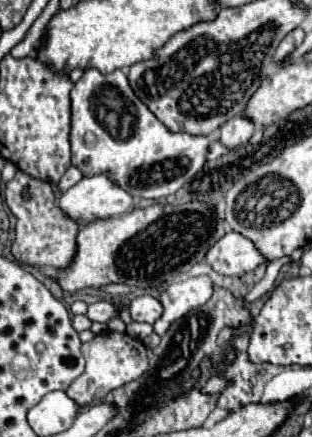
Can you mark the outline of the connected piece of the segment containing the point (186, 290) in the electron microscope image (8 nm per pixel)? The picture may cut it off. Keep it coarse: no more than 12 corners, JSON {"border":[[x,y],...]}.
{"border":[[208,275],[172,283],[160,293],[164,307],[154,331],[164,335],[172,323],[212,295]]}

